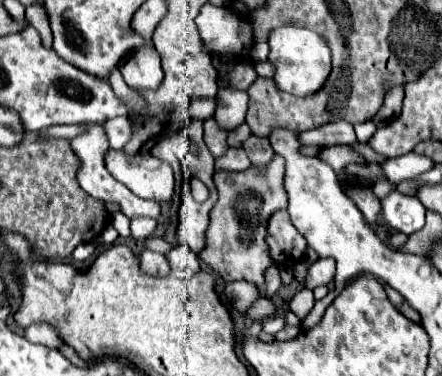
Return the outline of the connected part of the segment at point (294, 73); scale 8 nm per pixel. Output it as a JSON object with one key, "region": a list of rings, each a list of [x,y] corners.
{"region":[[[293,25],[277,27],[269,35],[269,63],[275,69],[275,83],[281,91],[287,91],[291,95],[311,95],[313,91],[321,89],[321,83],[325,83],[329,75],[329,63],[331,63],[331,51],[327,43],[309,29],[299,29]]]}

